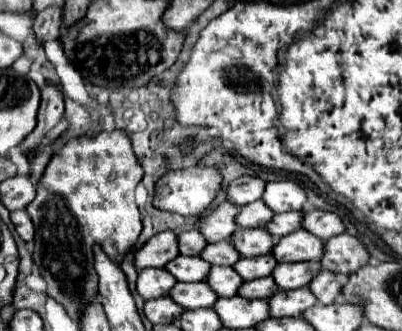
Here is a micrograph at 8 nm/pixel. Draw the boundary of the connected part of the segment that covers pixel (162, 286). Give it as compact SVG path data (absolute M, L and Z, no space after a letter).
M143 269L139 271L139 279L137 279L137 293L143 299L157 299L169 293L171 285L175 285L175 277L171 273L167 273L167 269Z

